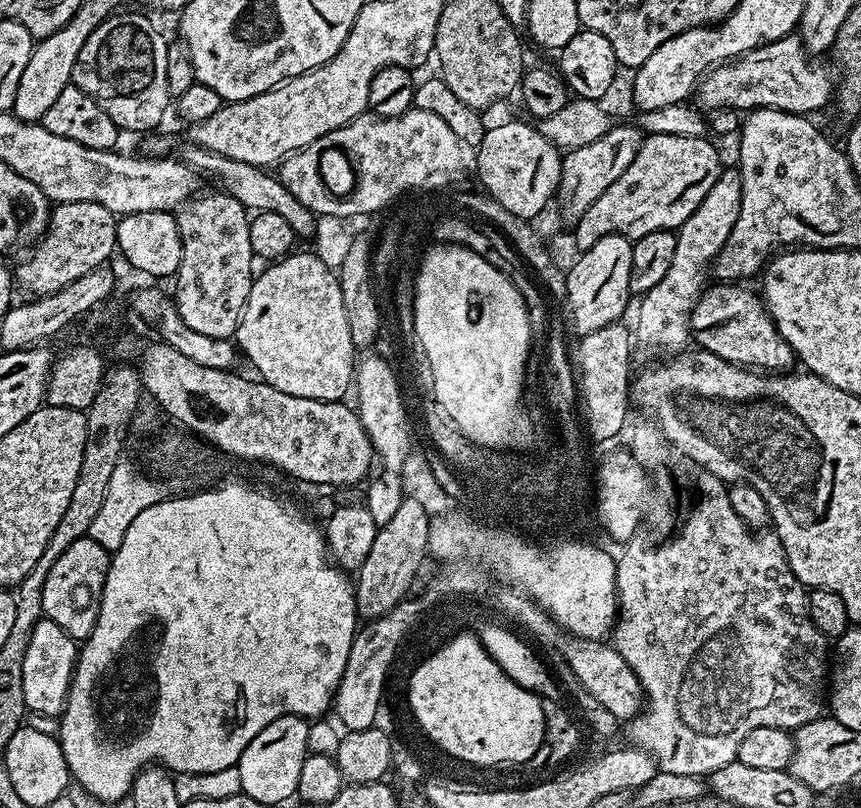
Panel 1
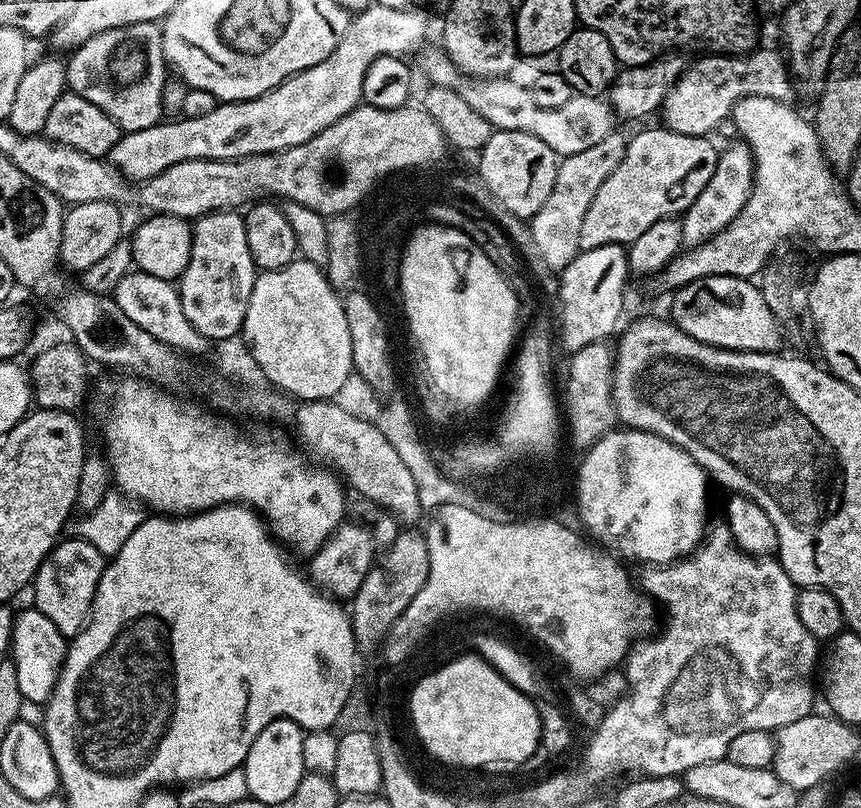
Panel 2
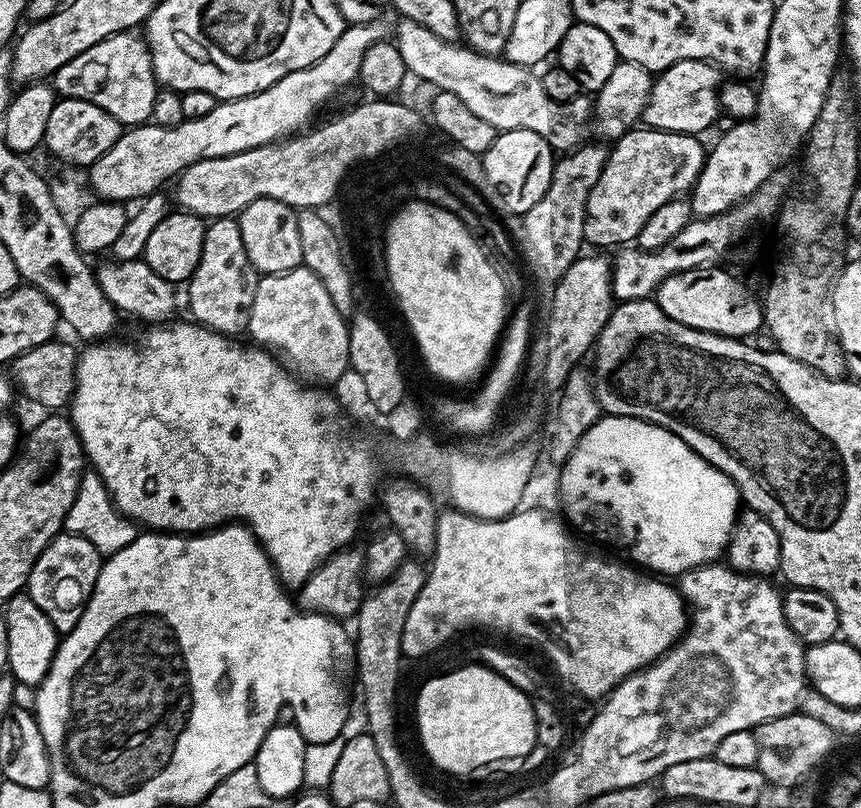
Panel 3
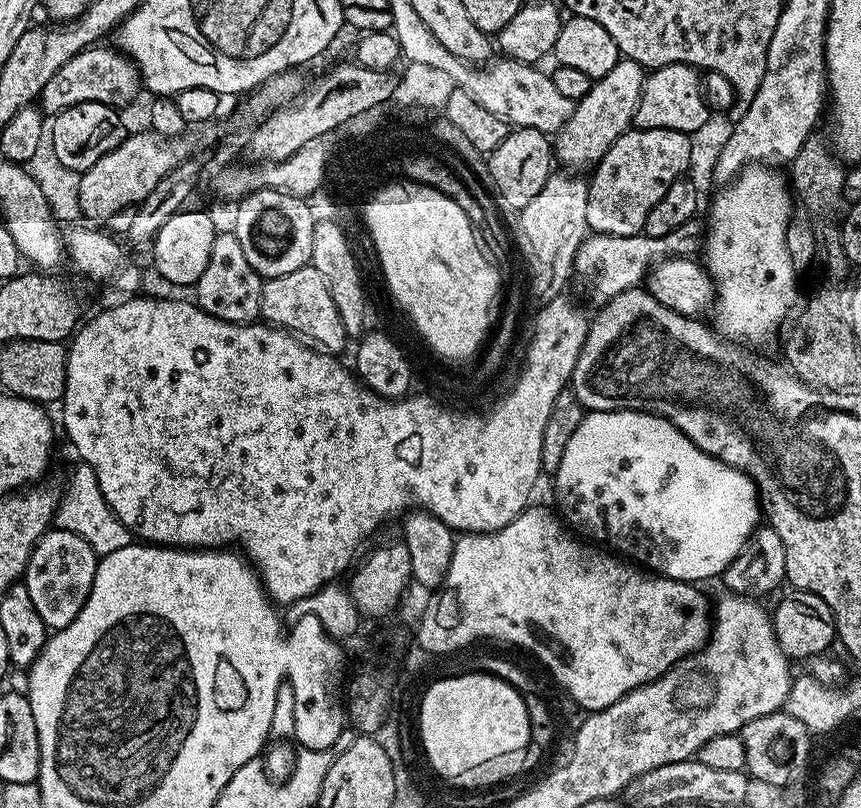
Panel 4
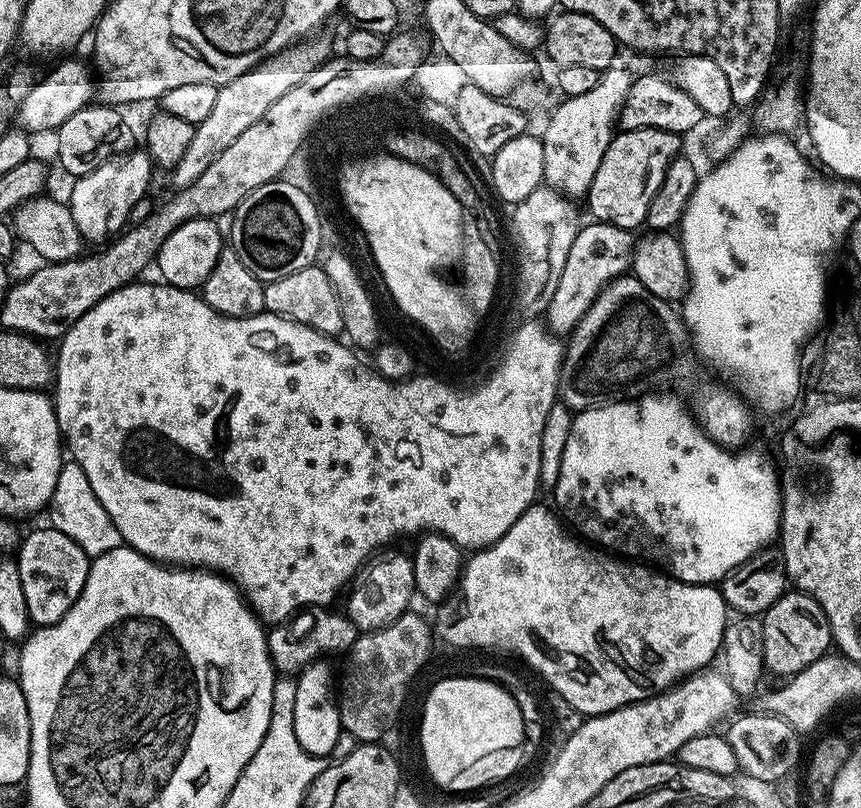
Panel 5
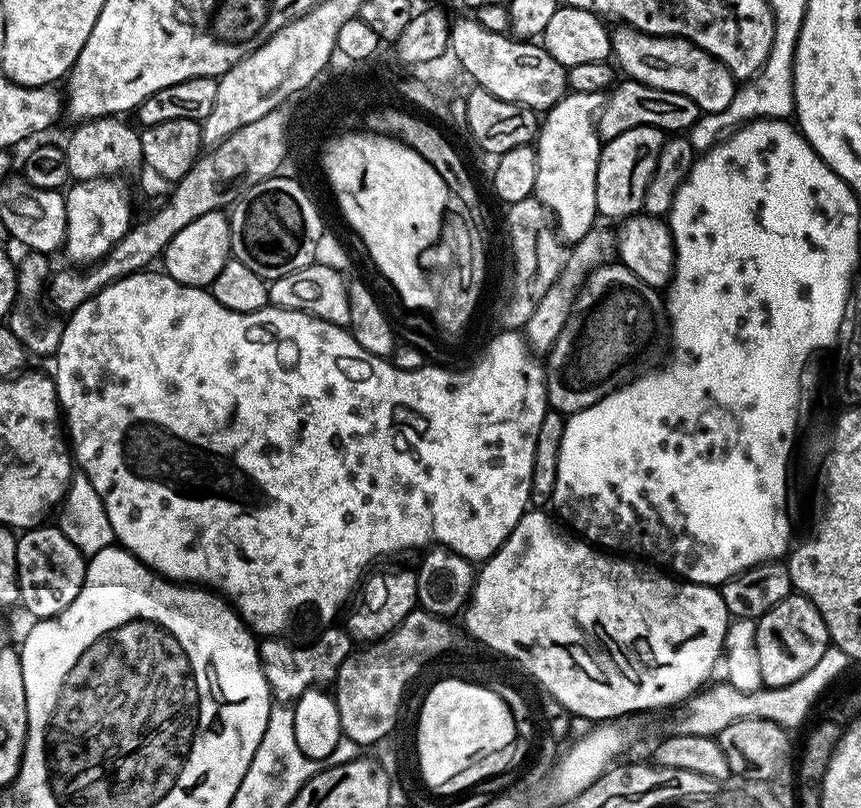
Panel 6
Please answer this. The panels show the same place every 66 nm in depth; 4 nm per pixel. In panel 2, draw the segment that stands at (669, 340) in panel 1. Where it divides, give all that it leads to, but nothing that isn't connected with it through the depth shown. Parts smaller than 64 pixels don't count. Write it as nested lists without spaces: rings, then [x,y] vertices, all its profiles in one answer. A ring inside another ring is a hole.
[[[732,143],[736,144],[730,145],[725,152],[723,149],[717,155],[714,175],[711,176],[710,182],[706,182],[702,194],[698,194],[698,198],[694,198],[691,206],[682,213],[680,225],[685,245],[703,244],[711,236],[718,234],[726,226],[730,226],[730,222],[734,222],[734,218],[738,218],[742,206],[746,206],[746,198],[750,198],[754,171],[752,154],[749,152],[747,144]]]

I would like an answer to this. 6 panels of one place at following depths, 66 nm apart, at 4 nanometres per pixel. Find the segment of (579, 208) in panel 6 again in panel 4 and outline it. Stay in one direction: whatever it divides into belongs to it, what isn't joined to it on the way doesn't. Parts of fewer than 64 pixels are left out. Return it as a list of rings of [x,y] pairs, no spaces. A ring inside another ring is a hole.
[[[622,58],[602,79],[595,81],[592,89],[581,100],[575,101],[575,108],[563,128],[554,136],[554,156],[565,169],[591,169],[610,150],[610,146],[622,133],[633,127],[640,96],[644,92],[646,72],[638,62]]]

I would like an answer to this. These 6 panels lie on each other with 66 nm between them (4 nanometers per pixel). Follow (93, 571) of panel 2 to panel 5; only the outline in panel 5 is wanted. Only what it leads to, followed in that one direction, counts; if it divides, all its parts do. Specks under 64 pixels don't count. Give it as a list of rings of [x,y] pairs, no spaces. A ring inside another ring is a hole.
[[[44,526],[34,529],[25,540],[23,537],[19,541],[14,559],[18,574],[22,574],[22,594],[26,594],[29,621],[36,626],[57,624],[74,606],[86,586],[90,557],[78,542],[66,538],[66,534],[51,526]]]

